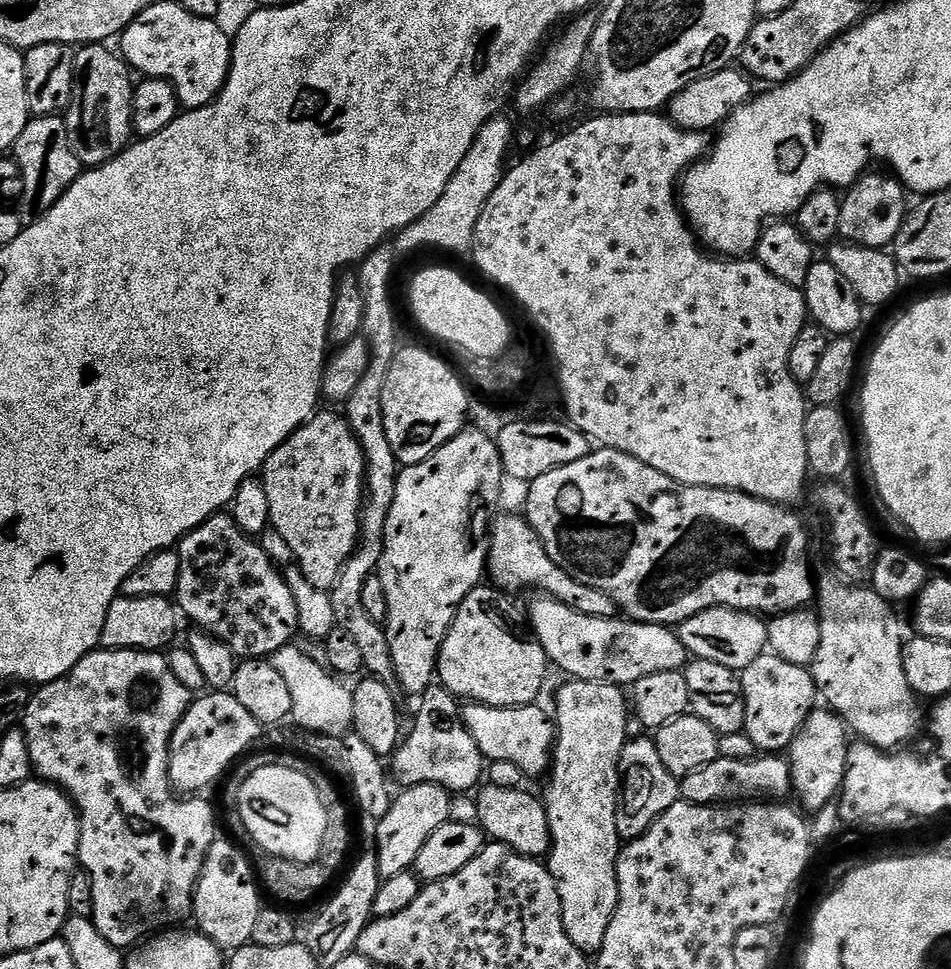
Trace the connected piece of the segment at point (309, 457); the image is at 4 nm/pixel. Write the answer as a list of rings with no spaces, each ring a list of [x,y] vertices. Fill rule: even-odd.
[[[317,411],[264,463],[262,479],[270,501],[270,527],[282,534],[293,551],[293,561],[314,586],[331,590],[342,566],[351,558],[360,542],[360,513],[364,506],[364,455],[358,438],[343,415]]]

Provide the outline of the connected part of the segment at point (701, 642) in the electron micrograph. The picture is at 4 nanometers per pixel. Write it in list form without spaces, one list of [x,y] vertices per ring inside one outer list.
[[[711,608],[694,614],[694,618],[679,625],[678,635],[689,657],[718,662],[718,666],[733,670],[748,668],[768,648],[767,623],[757,613],[739,612],[737,608]]]

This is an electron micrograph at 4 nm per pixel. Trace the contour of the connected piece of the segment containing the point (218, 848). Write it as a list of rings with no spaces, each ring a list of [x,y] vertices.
[[[217,838],[206,854],[206,862],[192,896],[195,927],[222,950],[244,948],[252,943],[254,926],[262,907],[259,891],[261,889],[258,887],[253,865],[252,868],[248,865],[247,858],[230,841]]]

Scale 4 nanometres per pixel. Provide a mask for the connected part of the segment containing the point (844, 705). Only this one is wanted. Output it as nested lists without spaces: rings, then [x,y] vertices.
[[[831,574],[832,576],[819,577],[816,584],[816,595],[814,597],[814,608],[820,618],[820,625],[822,626],[822,642],[818,642],[818,654],[814,658],[814,662],[810,665],[812,673],[812,680],[816,684],[816,691],[819,699],[823,701],[827,707],[836,712],[841,720],[848,725],[853,733],[856,732],[861,741],[866,744],[873,744],[876,748],[883,748],[885,750],[896,750],[904,744],[912,735],[915,734],[918,728],[918,716],[920,714],[921,701],[918,699],[915,692],[909,688],[906,682],[906,670],[902,670],[902,650],[904,649],[904,641],[906,639],[905,633],[900,633],[900,620],[896,617],[896,612],[891,603],[883,600],[877,592],[872,591],[868,586],[857,586],[855,583],[849,582],[847,579],[841,578],[839,575]]]

